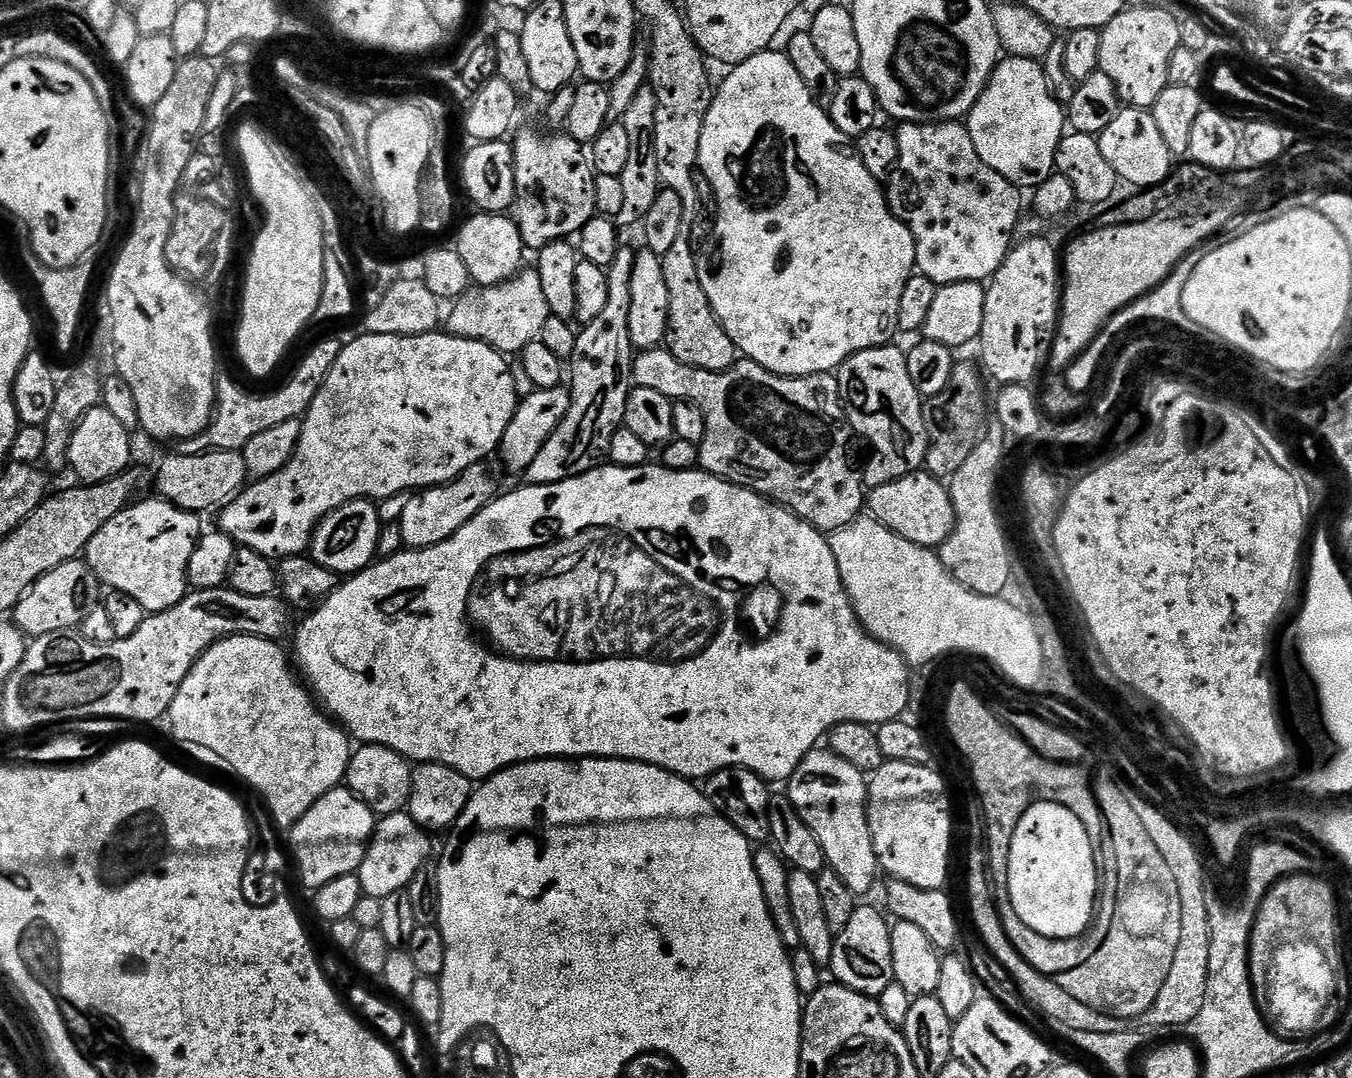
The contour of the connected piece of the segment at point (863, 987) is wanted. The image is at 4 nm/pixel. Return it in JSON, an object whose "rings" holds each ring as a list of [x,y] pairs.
{"rings":[[[858,906],[850,922],[846,922],[846,930],[835,933],[834,954],[830,965],[830,972],[836,975],[833,976],[835,983],[844,984],[850,990],[873,998],[880,997],[882,990],[886,990],[886,986],[890,986],[896,979],[892,930],[885,913],[877,908]]]}

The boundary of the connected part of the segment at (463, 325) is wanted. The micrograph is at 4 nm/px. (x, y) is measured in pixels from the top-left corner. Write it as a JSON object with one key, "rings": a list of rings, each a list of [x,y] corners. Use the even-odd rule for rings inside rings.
{"rings":[[[532,266],[525,267],[512,279],[501,284],[469,287],[451,308],[452,313],[449,316],[447,313],[446,316],[446,331],[449,336],[461,336],[489,344],[508,358],[523,352],[525,346],[538,339],[542,326],[546,326],[546,318],[550,315],[542,282]]]}

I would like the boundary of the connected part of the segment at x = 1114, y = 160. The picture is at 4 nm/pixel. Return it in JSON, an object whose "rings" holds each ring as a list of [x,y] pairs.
{"rings":[[[1121,107],[1118,118],[1106,126],[1098,137],[1102,146],[1102,154],[1110,166],[1114,166],[1117,177],[1133,189],[1153,188],[1156,184],[1168,179],[1174,167],[1174,158],[1170,150],[1166,150],[1166,141],[1154,123],[1151,111],[1143,108]]]}

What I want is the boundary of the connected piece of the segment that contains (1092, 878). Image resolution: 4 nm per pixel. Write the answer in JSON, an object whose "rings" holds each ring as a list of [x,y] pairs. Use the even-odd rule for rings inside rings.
{"rings":[[[1032,804],[1014,830],[1008,875],[1010,902],[1038,934],[1051,940],[1073,940],[1089,931],[1098,903],[1098,862],[1085,826],[1066,806]]]}

